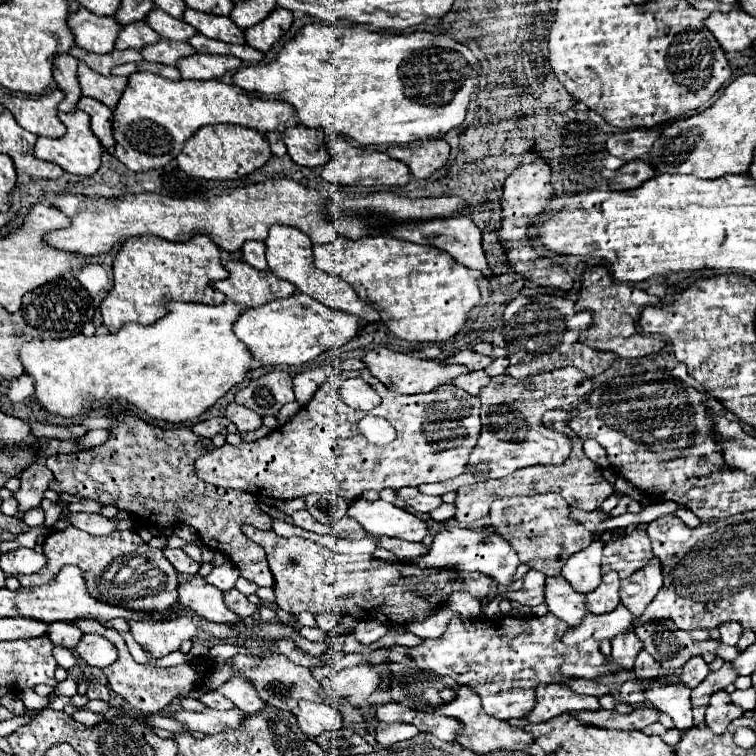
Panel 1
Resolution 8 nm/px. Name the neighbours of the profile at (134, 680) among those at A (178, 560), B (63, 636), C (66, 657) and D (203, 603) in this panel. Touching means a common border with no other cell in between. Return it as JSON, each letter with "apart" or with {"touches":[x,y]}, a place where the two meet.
{"A":"apart","B":{"touches":[76,627]},"C":"apart","D":"apart"}

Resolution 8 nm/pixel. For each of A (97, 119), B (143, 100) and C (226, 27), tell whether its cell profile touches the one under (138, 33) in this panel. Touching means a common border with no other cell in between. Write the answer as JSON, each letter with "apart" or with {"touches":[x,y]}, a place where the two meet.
{"A":"apart","B":"apart","C":"apart"}

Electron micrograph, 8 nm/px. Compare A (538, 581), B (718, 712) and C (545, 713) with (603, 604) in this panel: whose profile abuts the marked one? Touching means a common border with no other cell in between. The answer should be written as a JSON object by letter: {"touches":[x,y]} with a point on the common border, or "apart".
{"A":"apart","B":"apart","C":"apart"}

